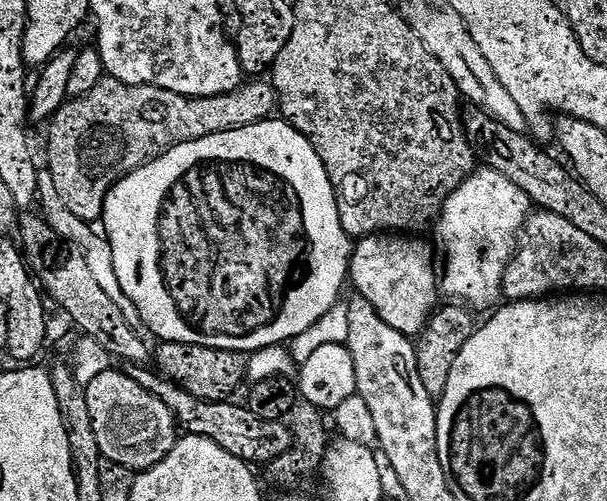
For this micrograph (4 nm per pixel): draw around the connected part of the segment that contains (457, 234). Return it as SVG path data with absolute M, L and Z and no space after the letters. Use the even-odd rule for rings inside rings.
M489 169L475 170L448 197L442 206L442 214L436 220L438 227L438 243L440 255L446 258L446 272L440 275L440 291L443 296L451 295L451 300L461 301L467 308L490 307L503 298L502 282L506 267L510 263L510 256L520 238L520 232L526 226L527 219L532 214L532 204L524 189L512 185L508 177Z

